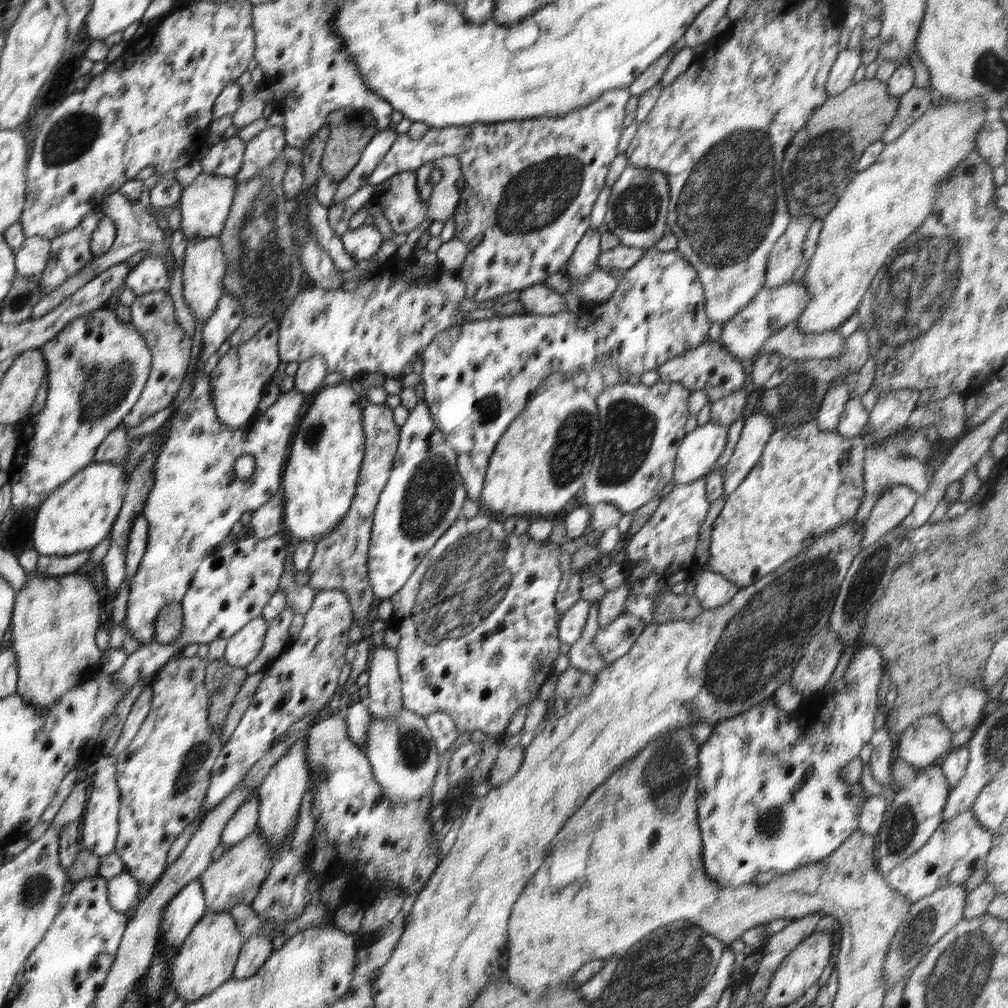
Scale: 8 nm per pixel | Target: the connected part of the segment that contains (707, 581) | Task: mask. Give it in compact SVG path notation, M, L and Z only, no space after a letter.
M699 567L693 576L695 581L695 595L703 610L714 610L728 604L736 594L738 586L729 582L724 576Z

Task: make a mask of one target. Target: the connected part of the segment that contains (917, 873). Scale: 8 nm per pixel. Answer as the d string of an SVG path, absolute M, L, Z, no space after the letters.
M969 808L962 814L958 814L956 818L942 822L920 850L911 854L904 863L887 874L886 881L897 893L902 893L908 901L916 902L935 890L950 885L948 874L960 862L964 862L968 876L976 870L984 869L987 854L992 846L993 834L991 830L979 825L973 810Z

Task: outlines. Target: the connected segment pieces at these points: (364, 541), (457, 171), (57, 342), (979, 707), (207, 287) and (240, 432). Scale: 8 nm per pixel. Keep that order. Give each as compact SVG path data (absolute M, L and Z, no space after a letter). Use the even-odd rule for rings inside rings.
M364 401L363 404L365 449L354 498L338 526L315 542L315 551L307 571L308 575L310 574L309 586L315 592L333 589L344 591L350 601L353 620L365 627L375 599L367 569L373 514L392 470L399 443L400 426L393 423L393 410L385 403L378 405Z
M448 156L432 160L432 168L440 170L442 177L440 183L433 185L427 200L427 216L431 220L445 222L452 216L461 199L461 166L456 156Z
M108 306L77 316L41 349L47 360L47 398L42 410L22 421L14 461L9 466L11 507L15 509L38 509L53 490L94 462L98 446L134 408L154 364L152 350L142 333L132 323L118 319Z
M965 686L947 694L940 703L938 716L946 730L957 733L964 728L977 728L986 711L987 689Z
M217 238L188 240L183 264L183 297L195 317L195 322L206 322L214 312L223 292L226 261L222 246Z
M203 374L196 380L191 393L177 406L175 415L169 420L169 431L163 440L153 466L153 487L146 497L141 516L148 521L147 547L141 558L136 576L132 579L128 598L128 628L133 638L141 646L156 642L156 618L160 610L172 604L182 604L190 588L191 580L201 560L227 541L234 524L248 510L260 508L280 490L282 466L286 460L286 448L290 444L292 432L298 429L302 415L305 393L299 390L281 393L264 413L256 412L250 421L238 428L228 428L217 420L211 399L210 376ZM250 454L254 456L254 472L246 480L234 474L234 462Z

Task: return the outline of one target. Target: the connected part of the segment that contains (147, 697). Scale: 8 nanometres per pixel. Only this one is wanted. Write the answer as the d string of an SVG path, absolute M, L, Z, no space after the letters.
M150 681L131 706L130 714L128 714L127 720L124 722L124 727L118 737L118 742L114 745L108 757L117 758L117 756L130 744L130 741L134 738L134 735L141 728L141 725L149 714L152 697L153 688L151 687Z

